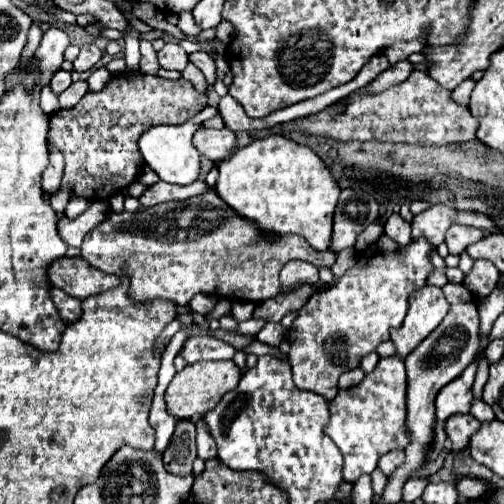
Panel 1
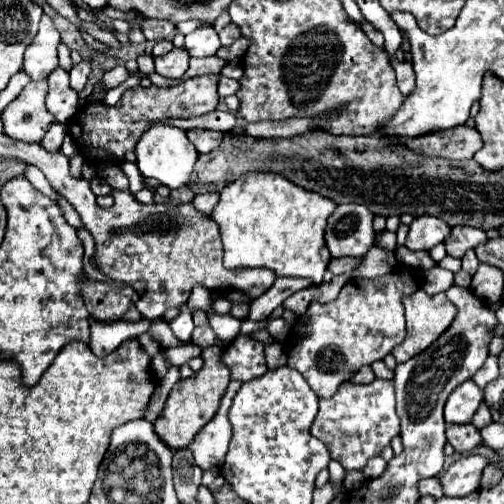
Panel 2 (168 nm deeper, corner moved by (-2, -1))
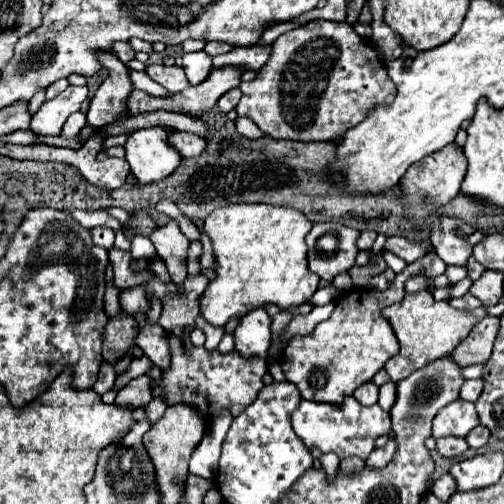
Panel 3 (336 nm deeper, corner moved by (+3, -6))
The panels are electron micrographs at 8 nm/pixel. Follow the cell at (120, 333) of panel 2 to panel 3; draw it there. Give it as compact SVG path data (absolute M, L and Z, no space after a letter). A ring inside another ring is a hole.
M103 362L103 364L101 364L101 370L99 370L99 378L97 378L97 382L95 382L93 390L95 390L95 392L99 392L99 394L105 394L107 390L111 390L111 388L113 388L115 378L117 378L117 376L115 376L113 366L109 366L109 362Z

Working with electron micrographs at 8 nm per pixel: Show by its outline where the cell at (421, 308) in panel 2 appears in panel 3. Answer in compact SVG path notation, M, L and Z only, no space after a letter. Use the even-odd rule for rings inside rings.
M417 292L417 294L405 294L403 302L387 306L383 310L383 316L391 322L395 334L397 334L397 340L401 344L401 352L385 364L385 370L391 376L391 380L399 382L399 380L407 378L413 370L425 366L427 362L433 362L441 356L451 354L455 350L457 342L461 342L461 338L465 338L465 334L469 334L473 324L481 322L481 318L487 316L487 308L481 306L477 310L463 312L463 310L449 306L447 300L441 300L441 302L433 300L433 296L429 292Z

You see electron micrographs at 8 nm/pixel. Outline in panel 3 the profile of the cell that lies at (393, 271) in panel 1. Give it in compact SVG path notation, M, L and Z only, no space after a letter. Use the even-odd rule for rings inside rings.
M401 272L387 290L353 288L341 294L333 314L319 322L307 336L293 336L283 352L281 368L285 378L297 384L301 396L313 402L341 404L345 394L353 394L357 386L369 382L385 362L399 352L399 342L393 334L389 320L381 314L385 306L401 302L405 296L403 284L411 272Z

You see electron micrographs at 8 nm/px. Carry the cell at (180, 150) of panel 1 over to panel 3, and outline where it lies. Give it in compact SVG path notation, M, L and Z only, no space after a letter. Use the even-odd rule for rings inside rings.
M159 126L141 128L129 134L125 142L125 160L141 184L159 182L179 168L181 154L173 150L167 136L169 134Z

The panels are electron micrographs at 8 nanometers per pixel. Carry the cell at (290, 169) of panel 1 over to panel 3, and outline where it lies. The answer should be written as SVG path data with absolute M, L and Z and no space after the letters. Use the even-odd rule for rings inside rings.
M229 204L217 208L205 220L205 232L217 256L217 278L209 282L201 296L201 316L213 326L225 326L231 316L243 316L253 308L277 304L281 310L307 302L317 290L319 278L305 262L305 236L313 222L287 206Z

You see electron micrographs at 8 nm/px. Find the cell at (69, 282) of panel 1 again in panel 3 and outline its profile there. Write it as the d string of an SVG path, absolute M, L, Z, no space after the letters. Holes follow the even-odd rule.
M121 312L119 316L109 316L105 326L105 346L103 346L103 358L111 364L115 364L131 346L137 336L137 322Z

